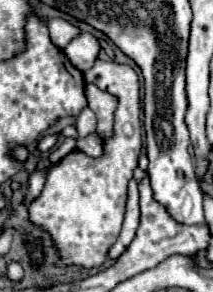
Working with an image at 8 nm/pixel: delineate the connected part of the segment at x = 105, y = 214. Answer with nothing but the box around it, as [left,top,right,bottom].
[29,59,141,267]

